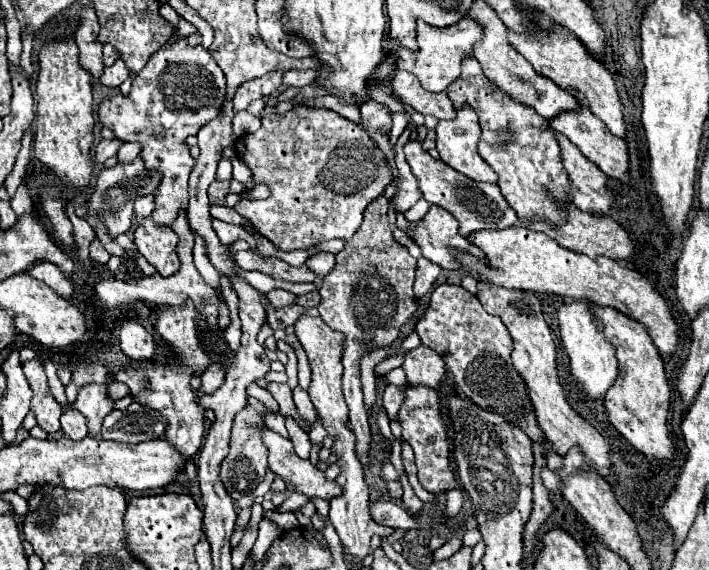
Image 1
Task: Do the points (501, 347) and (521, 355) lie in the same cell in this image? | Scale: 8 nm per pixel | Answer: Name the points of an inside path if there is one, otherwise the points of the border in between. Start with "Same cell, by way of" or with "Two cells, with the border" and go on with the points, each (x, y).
Two cells, with the border (477, 296), (484, 310), (498, 316), (512, 337), (512, 364), (518, 371), (518, 376), (526, 385), (537, 423), (543, 432)

